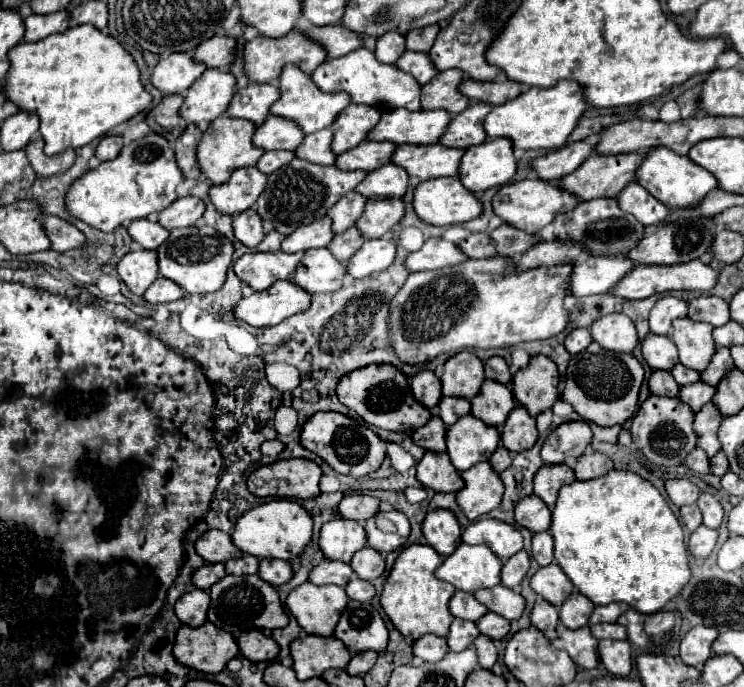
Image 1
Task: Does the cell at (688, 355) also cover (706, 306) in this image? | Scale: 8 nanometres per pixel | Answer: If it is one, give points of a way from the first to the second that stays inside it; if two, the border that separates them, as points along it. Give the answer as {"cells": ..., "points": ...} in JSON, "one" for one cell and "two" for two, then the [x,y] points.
{"cells":"two","points":[[687,317],[690,320],[694,320],[694,322],[708,323],[715,327]]}

